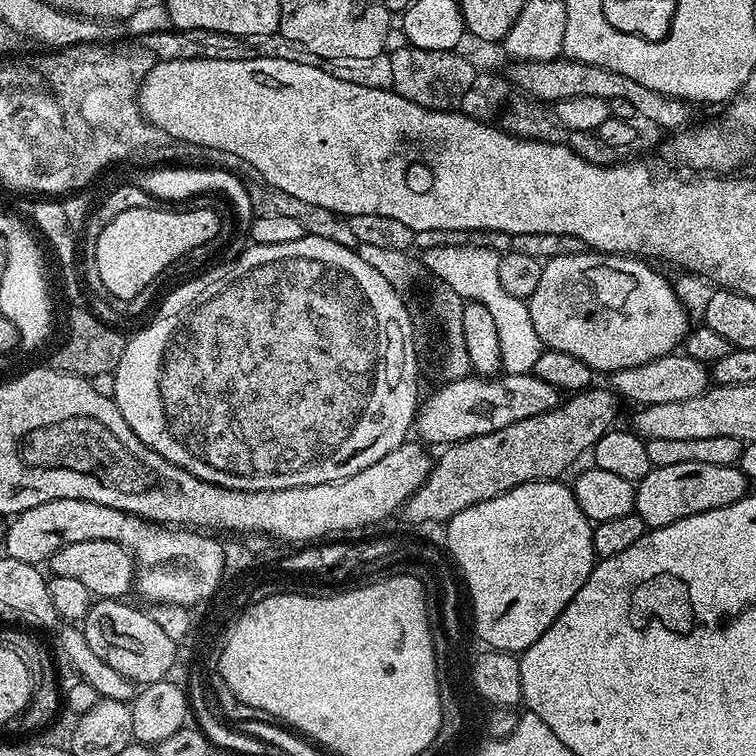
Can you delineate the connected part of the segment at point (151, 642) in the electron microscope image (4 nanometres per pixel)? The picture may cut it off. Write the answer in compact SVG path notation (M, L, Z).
M100 598L93 603L91 610L82 621L86 642L90 642L90 650L94 650L94 654L98 654L98 658L102 658L102 662L106 662L106 666L118 670L118 674L130 678L137 686L153 684L165 679L171 673L168 671L174 666L177 667L178 664L177 641L175 639L172 641L171 634L154 617L147 616L142 609L135 608L132 604L124 603L128 602L120 598Z

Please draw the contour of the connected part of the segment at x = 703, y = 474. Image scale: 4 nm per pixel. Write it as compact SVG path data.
M678 462L678 466L653 467L646 474L646 478L642 478L636 484L635 515L640 516L649 529L670 526L670 522L678 522L682 518L690 518L706 510L718 510L722 506L730 506L745 496L749 488L750 482L736 466L710 466L710 462Z

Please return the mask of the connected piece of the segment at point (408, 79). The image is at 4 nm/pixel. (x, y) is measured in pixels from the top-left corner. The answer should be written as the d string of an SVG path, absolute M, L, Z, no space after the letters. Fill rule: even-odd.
M400 46L390 55L391 71L394 73L392 91L402 98L418 102L418 106L433 108L439 112L455 109L469 90L474 77L472 64L459 51L422 50Z

